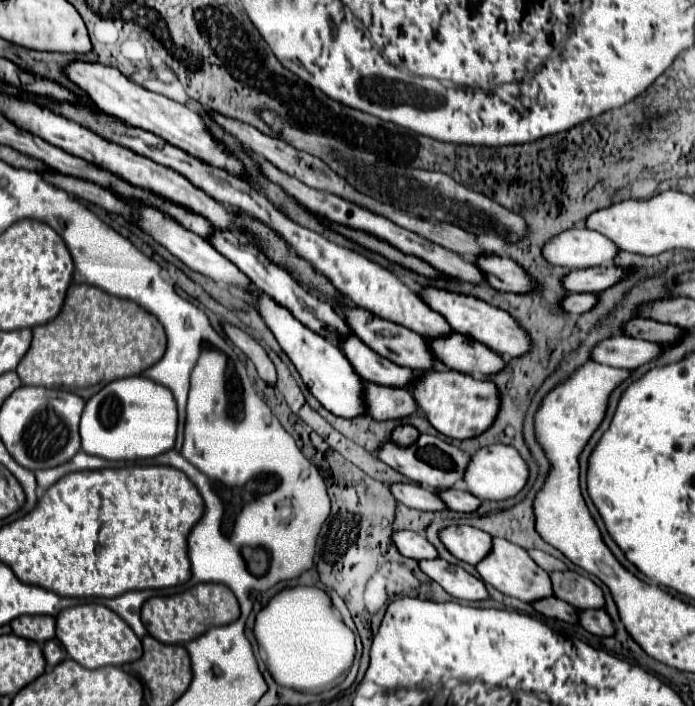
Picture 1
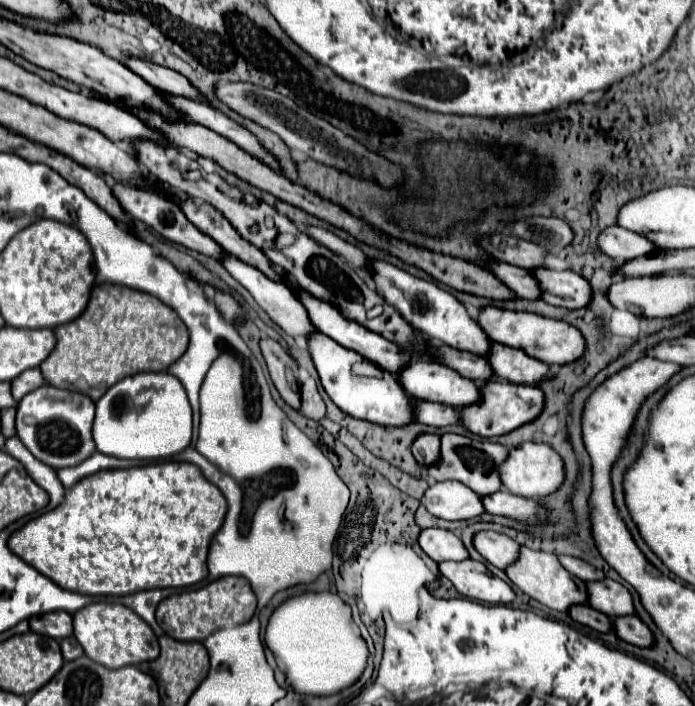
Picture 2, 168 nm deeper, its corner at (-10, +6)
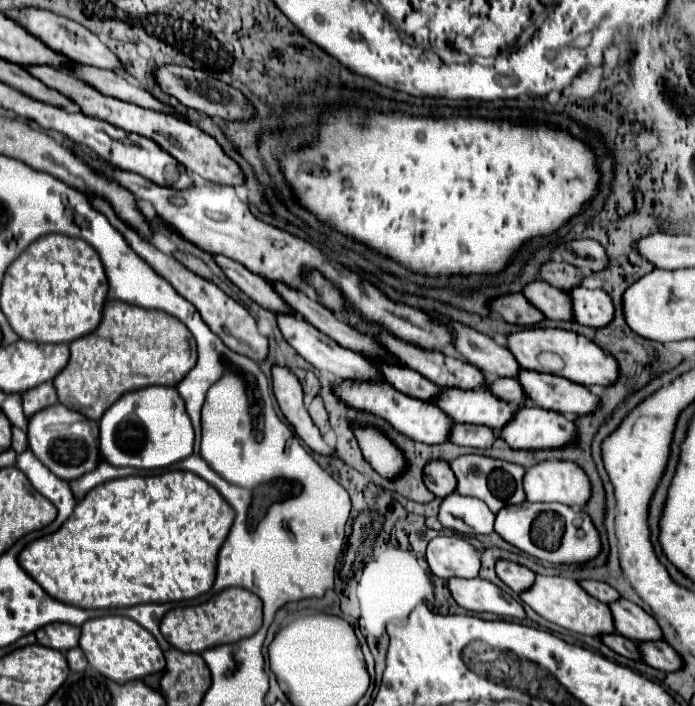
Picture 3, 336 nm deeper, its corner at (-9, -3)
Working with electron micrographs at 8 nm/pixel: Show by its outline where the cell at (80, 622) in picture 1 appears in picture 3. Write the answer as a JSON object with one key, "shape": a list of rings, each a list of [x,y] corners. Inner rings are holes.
{"shape":[[[102,616],[88,620],[82,626],[82,638],[80,648],[86,654],[90,666],[98,670],[102,676],[114,680],[114,682],[130,682],[130,680],[142,680],[144,676],[162,672],[166,668],[166,660],[162,654],[162,648],[142,628],[138,622],[126,618],[126,616]]]}

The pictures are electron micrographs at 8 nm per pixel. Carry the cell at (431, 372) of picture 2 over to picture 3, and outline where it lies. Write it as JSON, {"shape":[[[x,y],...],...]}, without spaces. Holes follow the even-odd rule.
{"shape":[[[454,388],[446,390],[446,396],[434,404],[446,410],[454,422],[482,424],[494,428],[496,432],[500,432],[516,414],[514,404],[500,400],[490,390],[458,392],[458,388]]]}

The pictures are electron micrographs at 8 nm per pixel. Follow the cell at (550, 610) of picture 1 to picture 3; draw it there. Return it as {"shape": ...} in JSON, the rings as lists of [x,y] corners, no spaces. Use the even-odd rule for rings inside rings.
{"shape":[[[606,634],[602,636],[602,642],[612,648],[616,654],[624,656],[624,658],[630,658],[630,660],[642,660],[640,658],[640,648],[636,642],[620,636],[620,634]]]}

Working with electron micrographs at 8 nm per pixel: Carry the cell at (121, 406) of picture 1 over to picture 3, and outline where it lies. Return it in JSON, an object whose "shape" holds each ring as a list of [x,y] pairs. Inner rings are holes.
{"shape":[[[148,386],[124,394],[100,420],[100,452],[114,466],[166,468],[192,454],[194,430],[184,400],[170,386]]]}

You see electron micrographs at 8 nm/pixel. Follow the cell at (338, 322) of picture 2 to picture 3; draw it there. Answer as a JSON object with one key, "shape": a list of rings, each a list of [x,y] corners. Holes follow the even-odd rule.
{"shape":[[[378,364],[382,368],[382,374],[386,376],[386,382],[392,384],[396,390],[404,392],[406,396],[432,402],[442,394],[442,388],[424,378],[420,372],[410,370],[406,366],[402,368],[390,368],[390,364]]]}

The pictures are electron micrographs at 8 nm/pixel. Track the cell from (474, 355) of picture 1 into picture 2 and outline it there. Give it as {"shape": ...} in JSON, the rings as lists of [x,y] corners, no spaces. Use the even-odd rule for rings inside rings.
{"shape":[[[491,341],[491,349],[487,351],[485,359],[499,379],[513,383],[535,385],[535,379],[543,379],[543,375],[547,375],[549,371],[543,361],[537,361],[525,355],[521,349],[513,349],[497,341]]]}

